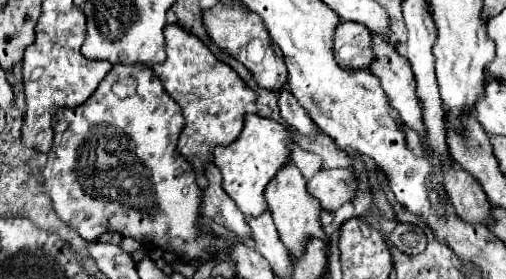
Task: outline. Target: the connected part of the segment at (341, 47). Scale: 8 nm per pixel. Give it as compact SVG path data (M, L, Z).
M341 22L335 32L335 60L345 70L369 70L375 54L371 50L371 30L359 22Z

